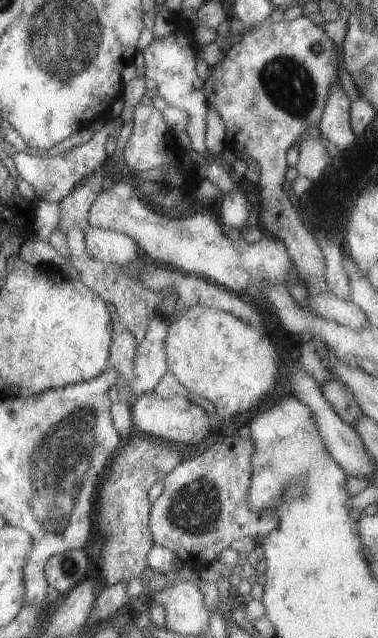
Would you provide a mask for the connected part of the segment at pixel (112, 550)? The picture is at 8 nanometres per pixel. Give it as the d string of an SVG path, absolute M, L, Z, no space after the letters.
M143 435L121 441L98 486L92 528L93 532L99 532L104 538L101 561L96 564L96 569L106 586L116 582L127 583L132 578L141 578L148 571L146 554L153 544L148 529L150 504L146 492L153 483L163 480L181 459L175 450L166 448L161 440L156 444L152 441Z

